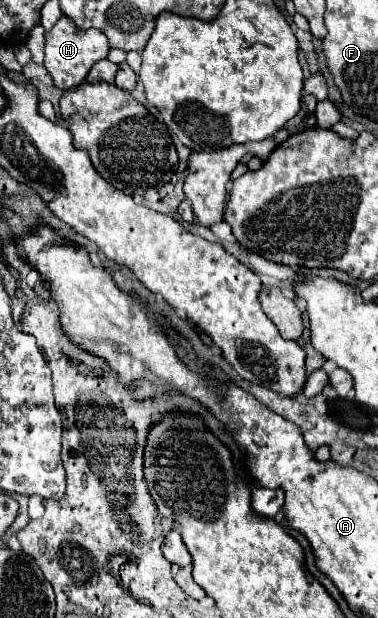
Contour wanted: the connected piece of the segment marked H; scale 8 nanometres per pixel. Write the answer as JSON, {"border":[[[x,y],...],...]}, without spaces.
{"border":[[[62,16],[54,26],[52,30],[46,32],[46,48],[44,48],[44,66],[46,70],[50,72],[52,80],[54,80],[54,86],[60,88],[60,90],[70,90],[70,88],[76,88],[84,82],[86,74],[90,72],[90,68],[106,58],[110,52],[110,46],[108,46],[108,38],[102,30],[96,30],[96,28],[90,28],[90,30],[80,30],[72,20],[68,20],[66,16]]]}

